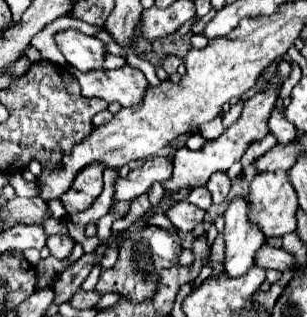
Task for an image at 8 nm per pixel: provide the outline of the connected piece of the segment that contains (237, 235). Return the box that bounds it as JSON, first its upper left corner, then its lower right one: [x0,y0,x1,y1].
[224,197,264,277]

